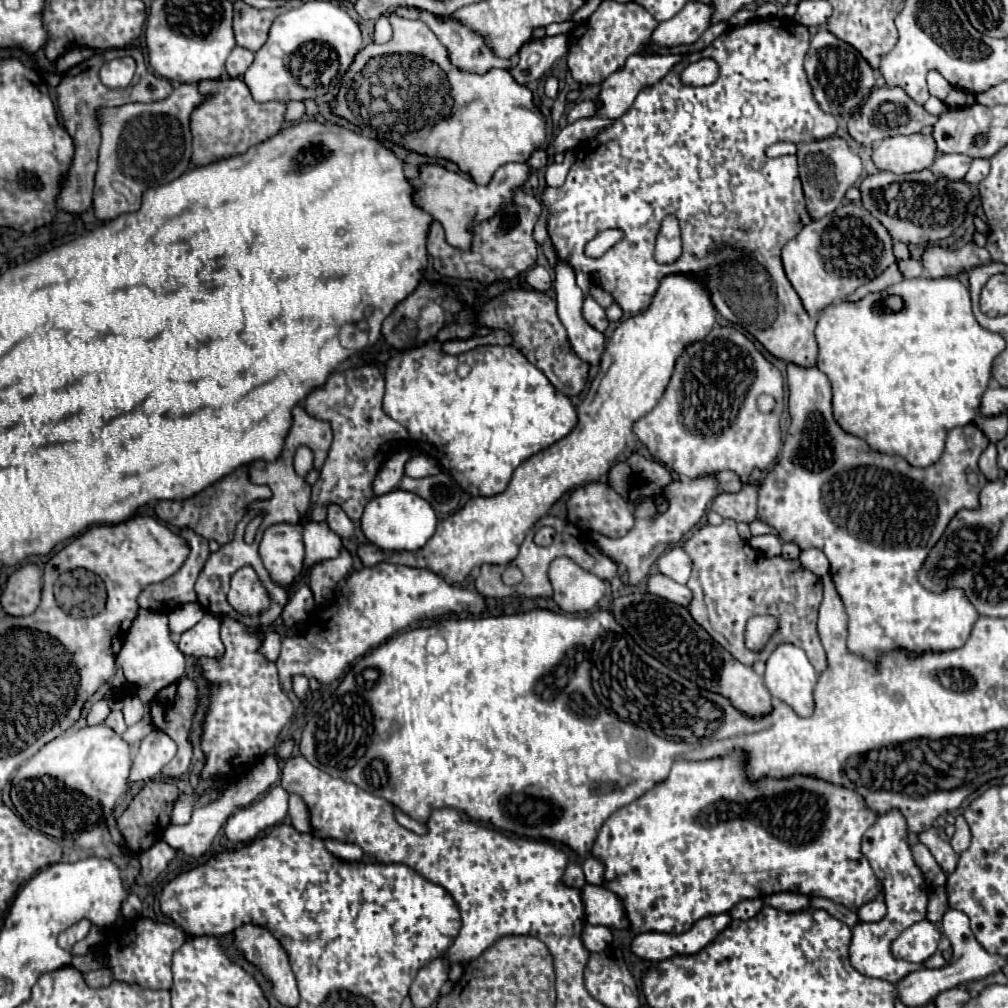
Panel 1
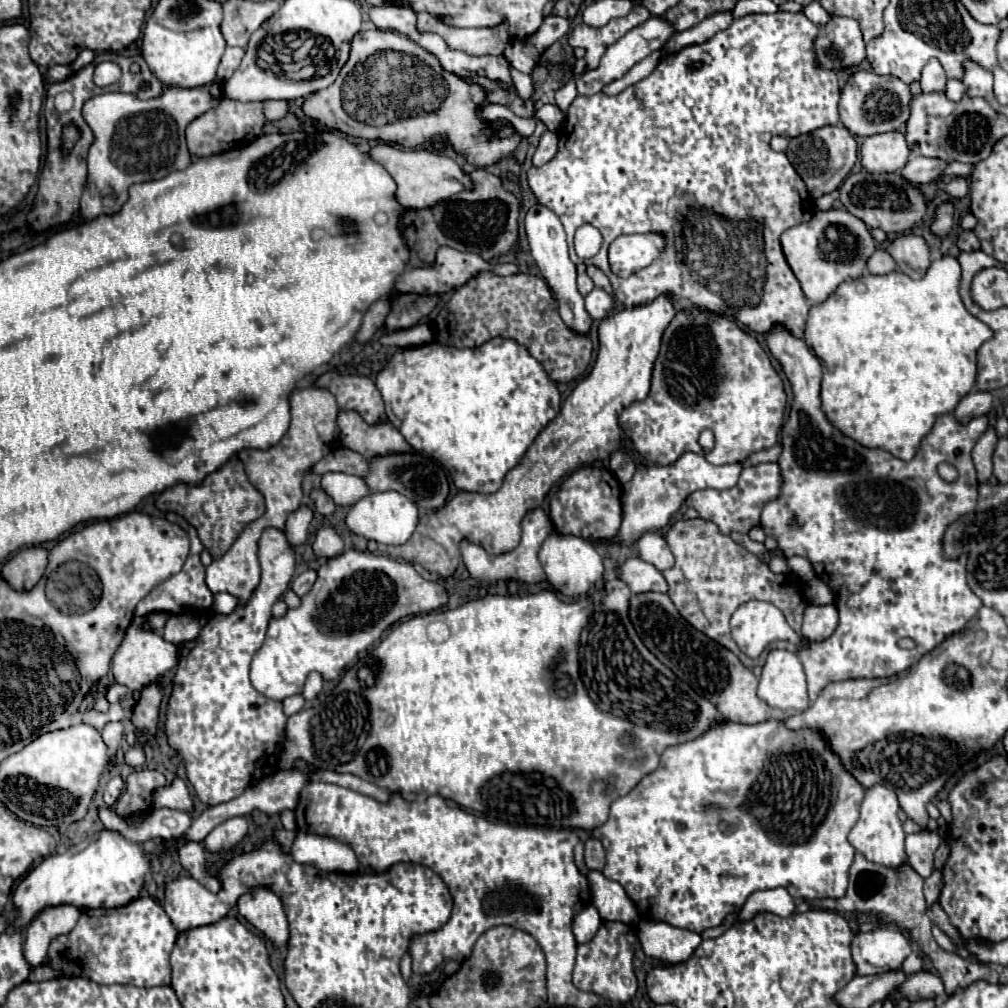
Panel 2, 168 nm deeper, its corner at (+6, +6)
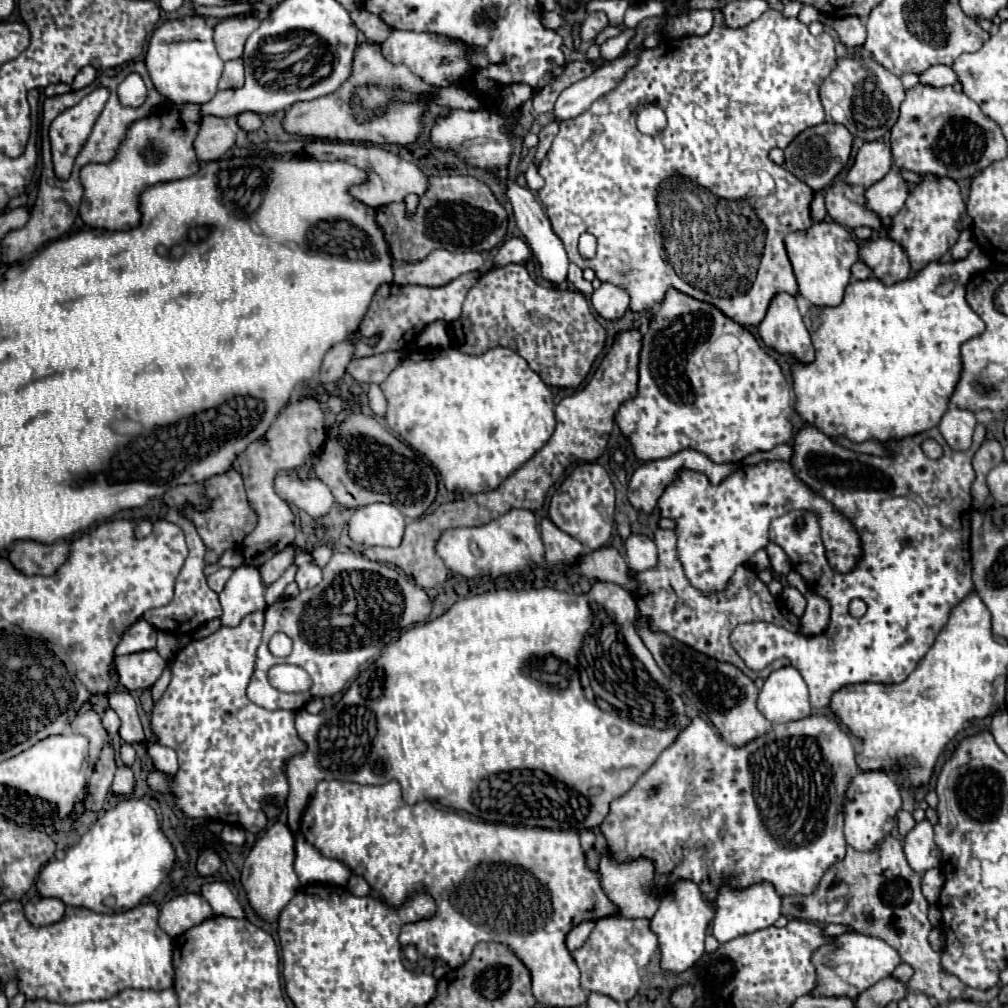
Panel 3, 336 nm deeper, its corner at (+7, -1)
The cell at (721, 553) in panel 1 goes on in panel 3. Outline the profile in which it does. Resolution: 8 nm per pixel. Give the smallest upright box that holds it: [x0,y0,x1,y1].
[634,530,800,680]

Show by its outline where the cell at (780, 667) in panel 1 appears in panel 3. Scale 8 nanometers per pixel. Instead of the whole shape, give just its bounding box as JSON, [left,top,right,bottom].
[758,666,810,722]

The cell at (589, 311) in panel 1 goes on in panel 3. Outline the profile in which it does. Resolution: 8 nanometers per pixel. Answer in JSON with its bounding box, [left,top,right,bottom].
[590,282,628,320]

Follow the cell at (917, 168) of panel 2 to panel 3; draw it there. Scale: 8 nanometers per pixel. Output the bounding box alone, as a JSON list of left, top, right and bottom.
[868,170,908,220]

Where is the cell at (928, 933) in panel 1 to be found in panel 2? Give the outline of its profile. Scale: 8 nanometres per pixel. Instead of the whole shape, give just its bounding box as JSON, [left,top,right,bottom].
[851,925,911,975]

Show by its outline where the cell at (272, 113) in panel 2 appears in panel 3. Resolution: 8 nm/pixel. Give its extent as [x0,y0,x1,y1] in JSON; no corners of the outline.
[238,112,262,132]

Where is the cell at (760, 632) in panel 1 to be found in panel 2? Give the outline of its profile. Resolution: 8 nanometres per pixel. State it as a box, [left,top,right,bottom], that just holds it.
[731,323,989,701]

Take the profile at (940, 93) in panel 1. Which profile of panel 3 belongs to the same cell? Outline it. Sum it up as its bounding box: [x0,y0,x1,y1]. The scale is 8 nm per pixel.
[920,68,956,88]

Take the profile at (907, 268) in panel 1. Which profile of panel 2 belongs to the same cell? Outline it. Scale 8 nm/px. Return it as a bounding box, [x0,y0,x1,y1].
[867,247,897,275]

